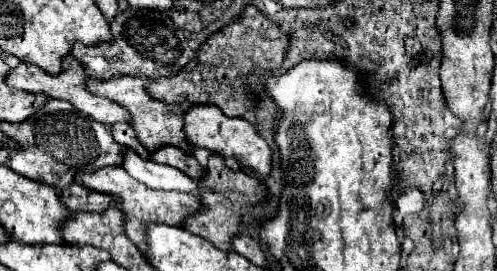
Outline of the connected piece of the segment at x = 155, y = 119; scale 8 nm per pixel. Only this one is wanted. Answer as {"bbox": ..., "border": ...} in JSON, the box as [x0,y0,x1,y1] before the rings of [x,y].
{"bbox":[86,76,188,150],"border":[[[114,76],[108,80],[98,80],[98,78],[88,78],[86,80],[86,90],[98,96],[104,96],[122,108],[130,110],[130,126],[136,132],[136,138],[144,144],[146,150],[156,148],[158,144],[174,144],[178,148],[188,150],[188,142],[182,140],[182,106],[180,104],[166,104],[156,98],[152,98],[146,92],[146,80],[140,76]]]}

